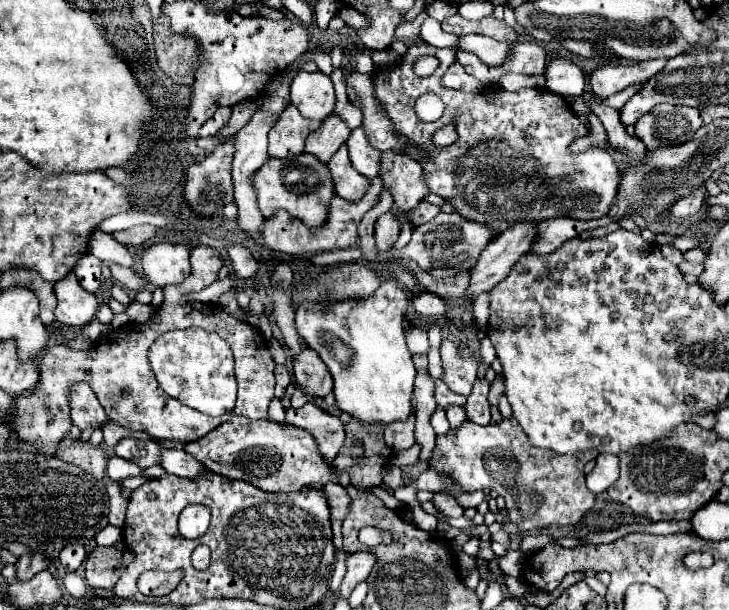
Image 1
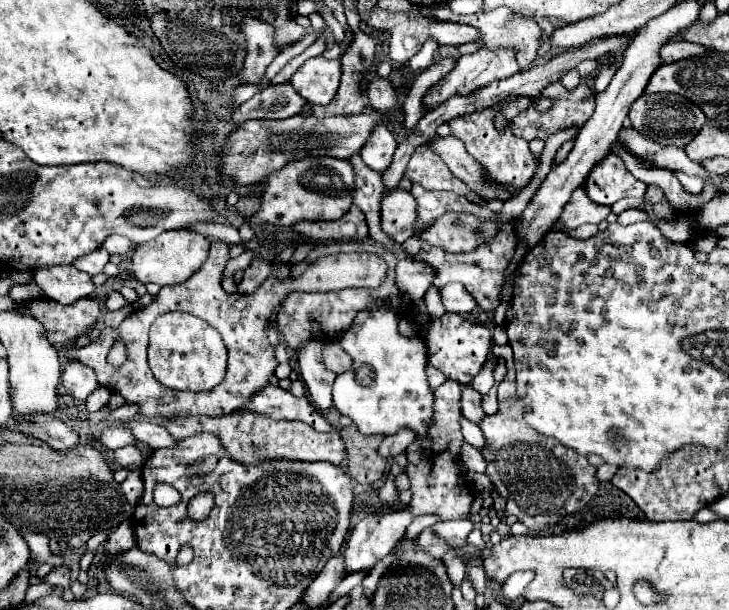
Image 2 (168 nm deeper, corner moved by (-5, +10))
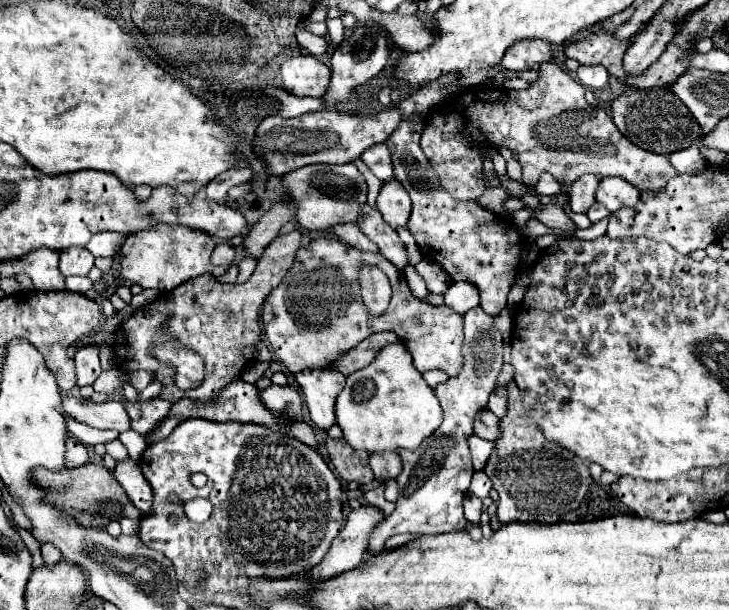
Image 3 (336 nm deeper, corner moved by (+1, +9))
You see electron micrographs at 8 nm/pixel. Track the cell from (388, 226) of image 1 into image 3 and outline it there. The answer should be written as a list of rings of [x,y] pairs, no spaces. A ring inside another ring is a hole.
[[[387,181],[383,183],[379,197],[377,197],[377,209],[381,211],[383,219],[387,225],[393,229],[399,227],[409,227],[409,217],[411,217],[411,197],[399,185],[399,181]]]

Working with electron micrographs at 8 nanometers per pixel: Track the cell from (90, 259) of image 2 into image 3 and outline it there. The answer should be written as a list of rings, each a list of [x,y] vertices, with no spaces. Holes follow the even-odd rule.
[[[73,247],[73,249],[65,249],[61,253],[61,261],[59,261],[59,271],[69,277],[69,275],[87,275],[93,269],[95,257],[83,249],[83,247]]]

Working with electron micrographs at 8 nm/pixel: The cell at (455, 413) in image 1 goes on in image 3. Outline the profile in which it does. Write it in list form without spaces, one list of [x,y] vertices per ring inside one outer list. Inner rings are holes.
[[[471,437],[469,439],[469,449],[471,449],[471,455],[473,455],[473,465],[477,471],[481,471],[487,463],[487,457],[491,455],[491,449],[493,449],[493,443],[491,441],[483,441],[479,437]]]

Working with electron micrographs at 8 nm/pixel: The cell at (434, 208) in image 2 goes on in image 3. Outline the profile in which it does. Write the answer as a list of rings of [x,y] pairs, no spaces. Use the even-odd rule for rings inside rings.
[[[423,119],[403,121],[387,141],[393,157],[395,179],[411,193],[413,199],[409,231],[421,253],[431,261],[437,261],[449,273],[451,281],[469,281],[477,285],[481,309],[495,317],[507,305],[507,293],[515,281],[519,255],[525,243],[513,223],[505,221],[505,217],[483,209],[475,201],[457,201],[441,189],[419,147],[421,129],[425,129]]]

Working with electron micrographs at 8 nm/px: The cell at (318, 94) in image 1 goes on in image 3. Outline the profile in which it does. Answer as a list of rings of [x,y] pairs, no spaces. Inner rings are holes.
[[[313,55],[285,59],[281,65],[283,89],[295,97],[321,99],[329,87],[329,67]]]

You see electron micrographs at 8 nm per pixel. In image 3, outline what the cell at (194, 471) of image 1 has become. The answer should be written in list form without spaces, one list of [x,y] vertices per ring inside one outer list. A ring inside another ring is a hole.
[[[63,397],[63,411],[89,425],[89,427],[97,427],[97,429],[115,429],[119,433],[129,431],[129,415],[125,413],[125,405],[121,401],[105,401],[105,403],[81,403],[73,397]]]

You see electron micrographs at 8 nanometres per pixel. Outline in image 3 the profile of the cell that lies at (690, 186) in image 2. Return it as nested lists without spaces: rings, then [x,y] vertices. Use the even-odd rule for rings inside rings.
[[[547,61],[545,65],[541,65],[539,77],[531,83],[529,89],[467,89],[455,101],[437,109],[439,111],[433,111],[427,117],[427,127],[421,133],[421,149],[425,157],[429,157],[429,167],[433,169],[433,173],[437,173],[441,187],[455,199],[475,201],[485,191],[485,185],[477,175],[481,171],[483,157],[489,157],[485,153],[479,153],[485,147],[509,147],[511,151],[517,151],[517,161],[523,167],[523,183],[529,187],[537,183],[543,171],[549,171],[565,187],[571,187],[571,183],[585,173],[595,173],[601,177],[623,177],[641,191],[659,191],[671,177],[677,175],[677,169],[669,165],[667,157],[657,157],[657,153],[649,153],[633,145],[627,137],[621,137],[621,131],[613,125],[609,115],[585,101],[585,87],[567,71],[563,71],[555,61]]]

